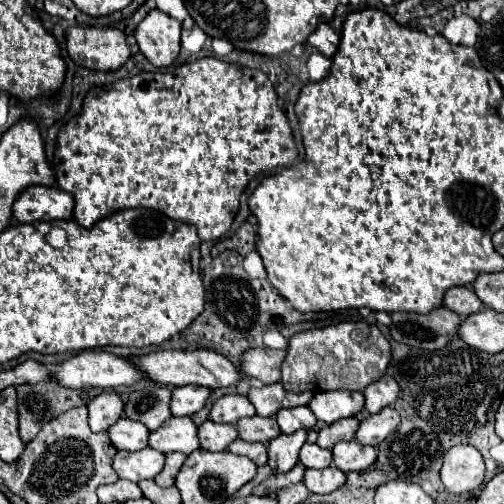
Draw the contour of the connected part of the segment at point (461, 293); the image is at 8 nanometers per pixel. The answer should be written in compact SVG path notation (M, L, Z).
M452 287L444 295L444 307L450 307L462 317L468 317L476 311L480 311L484 305L480 303L478 295L472 291L472 287Z

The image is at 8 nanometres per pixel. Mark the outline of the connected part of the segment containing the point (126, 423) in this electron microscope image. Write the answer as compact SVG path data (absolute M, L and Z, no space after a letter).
M122 417L108 429L108 435L110 435L116 449L140 451L140 449L148 447L150 431L146 427L142 427L142 423L136 423L128 417Z

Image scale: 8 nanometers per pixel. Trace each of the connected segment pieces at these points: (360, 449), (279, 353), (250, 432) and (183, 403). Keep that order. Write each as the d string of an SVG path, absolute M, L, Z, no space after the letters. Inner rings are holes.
M356 441L336 443L332 455L334 455L334 465L344 473L364 471L376 463L376 447L360 445Z
M250 349L242 355L242 371L250 377L260 379L262 383L276 383L280 381L280 365L284 361L284 349Z
M248 417L248 419L240 419L236 423L238 435L244 441L262 441L262 443L270 443L270 439L276 439L276 435L280 435L280 427L276 423L276 417Z
M184 385L184 387L176 387L172 391L172 415L174 417L182 417L182 415L194 415L198 413L206 401L210 399L210 389L208 387L198 387L198 385Z

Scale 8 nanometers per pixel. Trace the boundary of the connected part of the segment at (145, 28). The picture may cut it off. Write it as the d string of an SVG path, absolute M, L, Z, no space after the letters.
M152 9L134 31L140 51L154 67L170 67L176 61L180 55L180 35L182 23L158 9Z

